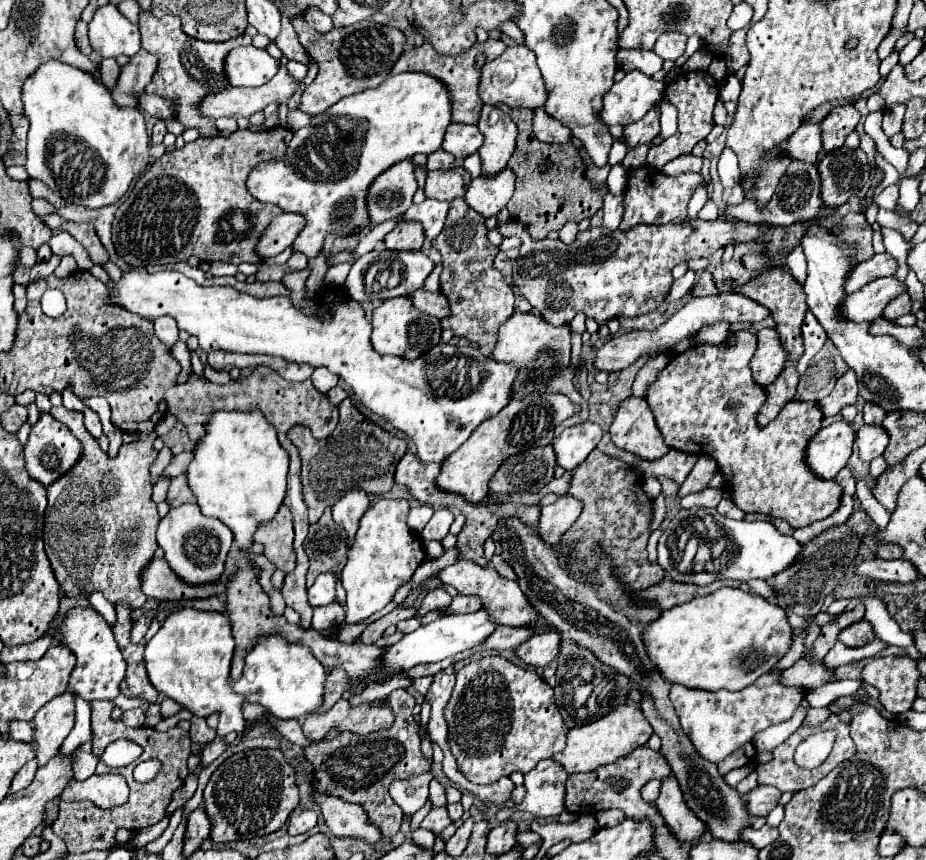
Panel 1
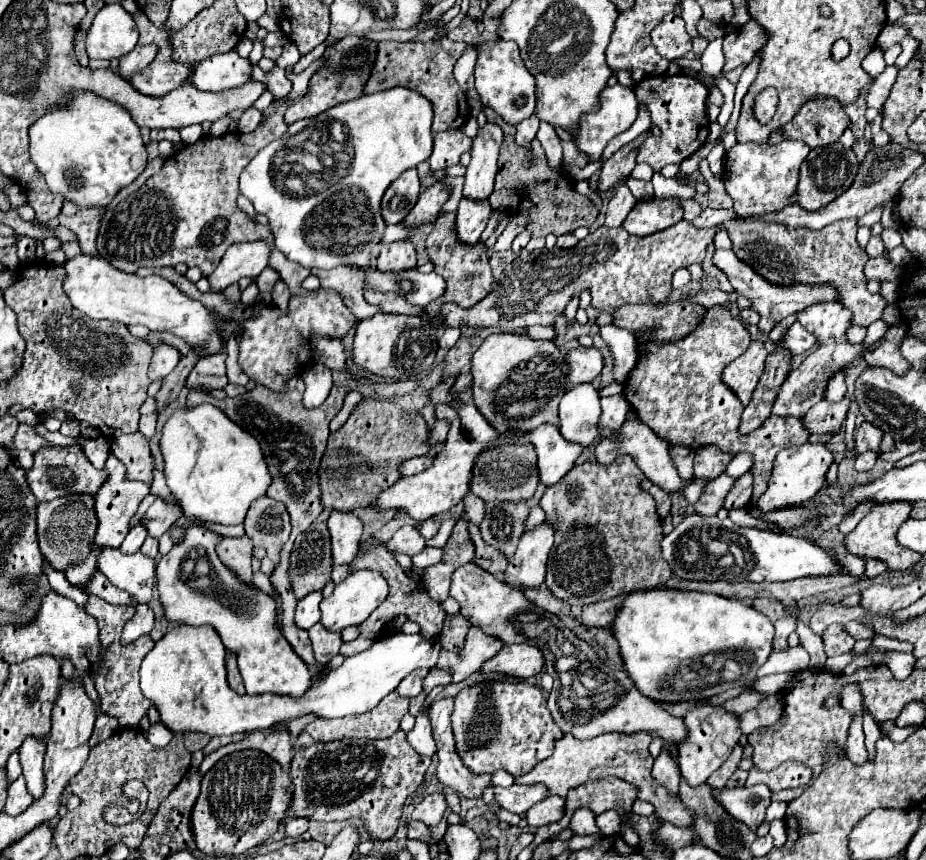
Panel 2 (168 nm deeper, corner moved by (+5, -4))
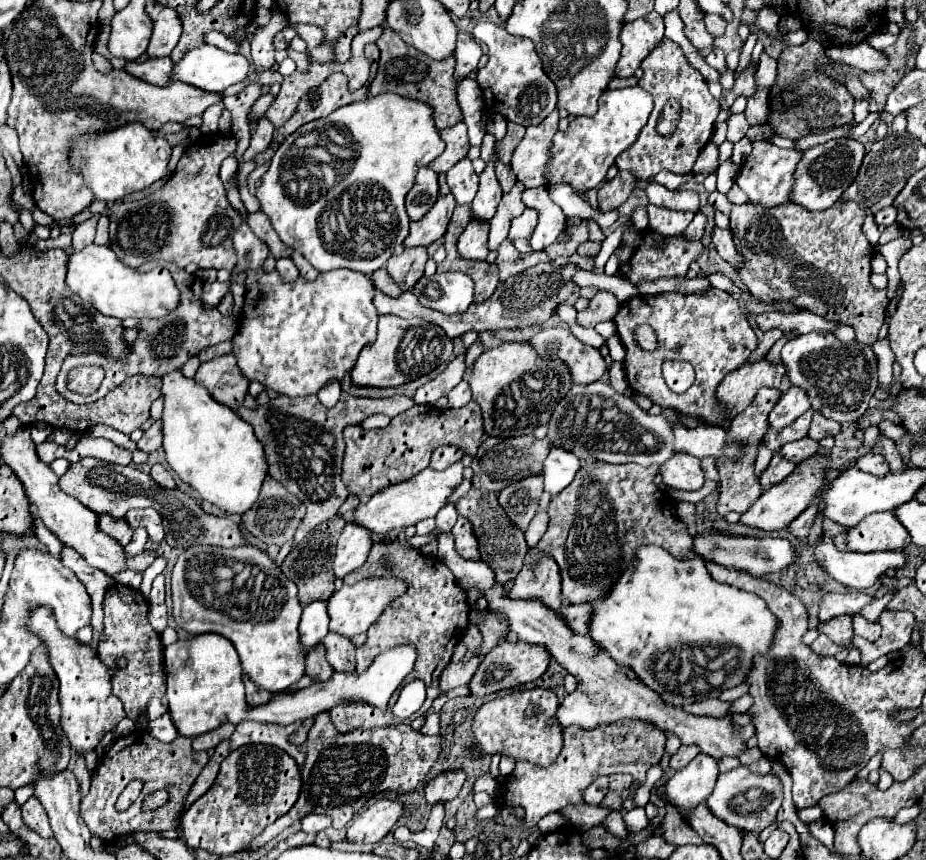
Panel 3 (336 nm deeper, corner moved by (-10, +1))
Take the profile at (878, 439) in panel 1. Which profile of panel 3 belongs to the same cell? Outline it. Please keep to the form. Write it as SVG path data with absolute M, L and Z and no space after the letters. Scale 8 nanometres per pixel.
M865 454L861 456L855 466L861 470L861 472L869 472L869 474L875 474L875 476L885 476L889 472L889 464L887 460L883 460L881 454Z

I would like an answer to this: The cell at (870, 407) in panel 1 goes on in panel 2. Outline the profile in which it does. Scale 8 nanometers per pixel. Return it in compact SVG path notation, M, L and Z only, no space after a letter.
M864 423L854 437L854 451L856 455L864 453L864 451L874 451L876 455L880 455L880 441L882 441L882 431L870 423Z

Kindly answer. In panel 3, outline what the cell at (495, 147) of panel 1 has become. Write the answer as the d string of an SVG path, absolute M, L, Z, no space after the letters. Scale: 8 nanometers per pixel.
M487 162L487 168L479 174L479 192L471 202L473 216L479 220L491 220L501 196L503 196L503 190L495 174L495 164Z

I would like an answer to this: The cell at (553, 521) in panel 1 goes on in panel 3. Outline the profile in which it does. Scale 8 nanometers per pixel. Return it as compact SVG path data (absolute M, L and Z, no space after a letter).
M541 556L535 564L525 564L515 578L511 598L539 598L545 606L559 610L561 576L551 556Z

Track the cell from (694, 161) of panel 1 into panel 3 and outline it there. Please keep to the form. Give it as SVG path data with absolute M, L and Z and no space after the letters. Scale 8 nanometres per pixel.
M713 192L709 196L709 202L717 210L727 214L731 220L733 242L747 260L747 264L739 270L739 276L753 296L757 296L761 302L787 300L827 320L849 324L855 328L857 340L861 344L873 344L879 338L879 330L883 326L885 308L889 304L889 298L887 298L887 290L877 290L869 282L871 256L875 252L861 230L863 220L865 220L863 208L859 208L855 202L841 202L841 200L823 212L809 212L807 208L799 208L799 204L763 208L759 204L745 202L737 206L729 202L729 198L721 192Z

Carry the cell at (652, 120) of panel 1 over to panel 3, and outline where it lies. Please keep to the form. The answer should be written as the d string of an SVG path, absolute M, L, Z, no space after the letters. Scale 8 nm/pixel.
M621 170L613 180L607 180L599 188L599 208L603 212L619 208L629 198L629 194L635 188L635 184L637 184L635 176L631 176L631 174Z

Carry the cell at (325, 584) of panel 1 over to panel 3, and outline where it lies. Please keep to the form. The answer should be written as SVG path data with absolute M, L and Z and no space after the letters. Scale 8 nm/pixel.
M315 600L315 604L303 606L299 634L301 634L301 642L305 644L307 650L311 646L319 644L327 636L327 632L329 632L327 624L329 624L329 620L327 620L327 602L325 600Z

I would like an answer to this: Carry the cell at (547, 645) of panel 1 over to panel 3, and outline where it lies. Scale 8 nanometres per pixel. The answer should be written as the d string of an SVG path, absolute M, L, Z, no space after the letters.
M521 640L501 642L491 652L487 652L483 656L481 666L477 668L475 676L469 682L471 694L481 698L481 696L491 694L491 692L499 692L499 690L505 690L505 688L513 688L513 686L519 686L519 684L533 682L533 680L537 680L539 676L545 674L547 666L549 666L549 660L551 660L551 654L543 646L527 644L527 642L521 642Z

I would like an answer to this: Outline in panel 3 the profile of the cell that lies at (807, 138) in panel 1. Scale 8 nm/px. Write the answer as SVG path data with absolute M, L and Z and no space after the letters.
M757 140L753 142L753 150L743 162L739 176L737 176L737 186L749 196L749 202L761 204L765 208L775 208L779 204L791 202L791 188L793 188L793 176L795 176L795 164L799 164L803 152L791 148L779 148L771 144L769 140Z

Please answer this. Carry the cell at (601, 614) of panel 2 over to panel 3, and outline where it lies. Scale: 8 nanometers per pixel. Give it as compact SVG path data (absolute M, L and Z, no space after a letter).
M569 604L559 610L559 614L567 620L567 624L575 630L579 628L579 634L591 632L591 620L593 620L593 604Z

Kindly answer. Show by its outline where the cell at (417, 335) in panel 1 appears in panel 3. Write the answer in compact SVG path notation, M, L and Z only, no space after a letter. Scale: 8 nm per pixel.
M393 314L379 316L379 332L375 342L367 344L359 354L359 360L351 372L351 378L359 386L399 386L415 380L441 364L449 362L453 354L453 340L443 332L443 328L425 322L421 318L403 320Z

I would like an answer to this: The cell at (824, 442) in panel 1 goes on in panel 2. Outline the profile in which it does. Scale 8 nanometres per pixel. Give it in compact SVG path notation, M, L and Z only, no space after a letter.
M804 443L804 445L792 447L792 449L780 451L776 457L776 465L774 465L768 489L764 491L762 497L758 497L754 507L762 513L768 513L768 511L776 511L776 509L804 505L804 501L814 499L816 493L824 487L826 473L828 473L828 467L832 465L832 461L834 461L834 457L826 449L826 445Z

